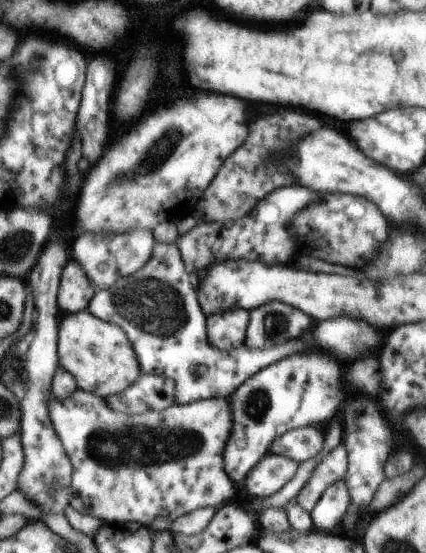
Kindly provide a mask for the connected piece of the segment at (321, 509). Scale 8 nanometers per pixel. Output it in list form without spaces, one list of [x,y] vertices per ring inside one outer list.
[[[338,480],[323,492],[322,498],[310,513],[314,528],[320,531],[335,532],[350,506],[349,490],[346,482]]]

